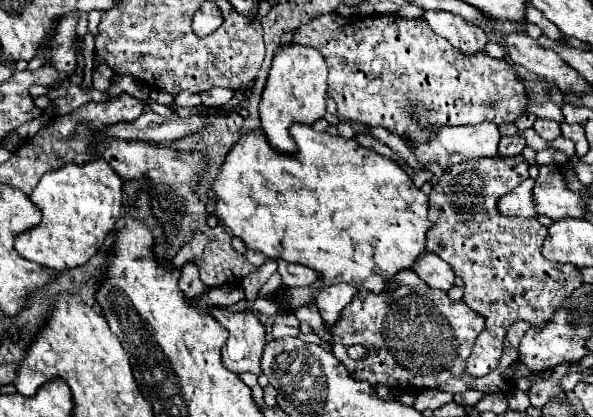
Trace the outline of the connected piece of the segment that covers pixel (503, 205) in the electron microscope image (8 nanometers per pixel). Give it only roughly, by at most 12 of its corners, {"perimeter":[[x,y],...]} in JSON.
{"perimeter":[[533,179],[501,197],[499,211],[515,217],[537,217]]}

